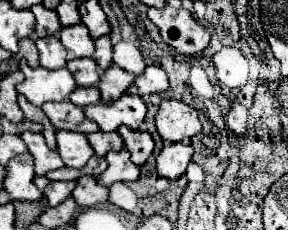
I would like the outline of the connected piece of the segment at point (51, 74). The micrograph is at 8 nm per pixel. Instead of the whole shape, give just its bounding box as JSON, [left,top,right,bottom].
[16,59,76,107]

